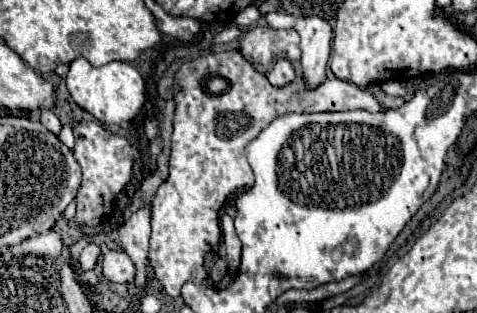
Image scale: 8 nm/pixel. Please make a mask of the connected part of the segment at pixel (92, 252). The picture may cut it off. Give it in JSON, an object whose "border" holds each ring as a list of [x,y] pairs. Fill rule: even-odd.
{"border":[[[89,243],[81,255],[79,255],[79,265],[81,269],[93,269],[97,265],[97,259],[101,257],[101,249],[95,243]]]}

